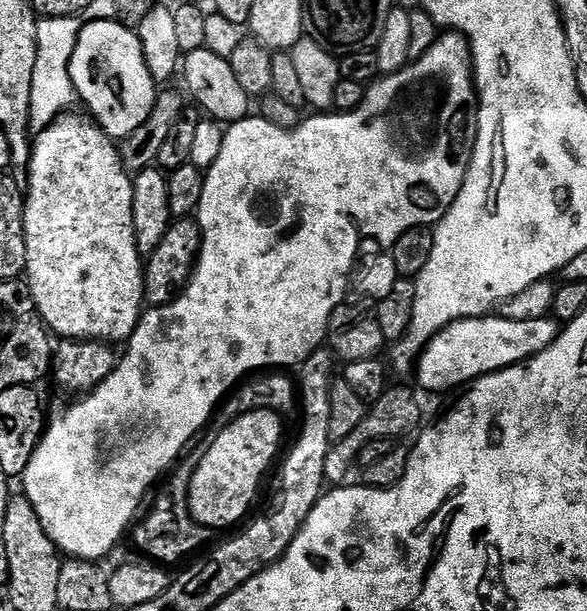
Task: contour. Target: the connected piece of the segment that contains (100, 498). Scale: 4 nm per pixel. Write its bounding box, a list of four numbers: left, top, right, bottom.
[21,32,479,562]

